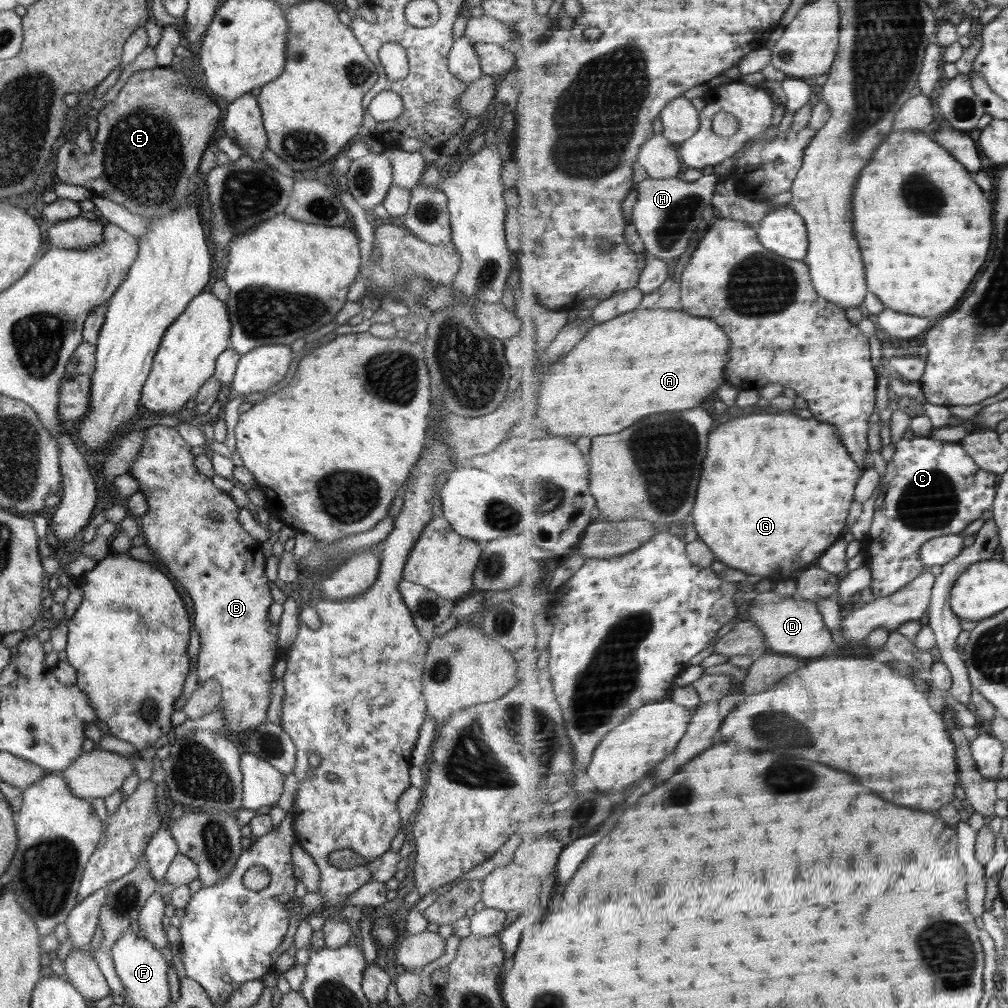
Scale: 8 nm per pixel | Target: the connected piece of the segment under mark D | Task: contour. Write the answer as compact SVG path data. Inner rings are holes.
M774 590L753 598L749 615L750 620L763 628L767 636L766 649L773 652L802 658L818 658L825 657L828 648L836 644L832 629L826 624L816 601L801 599L798 596L789 598Z

